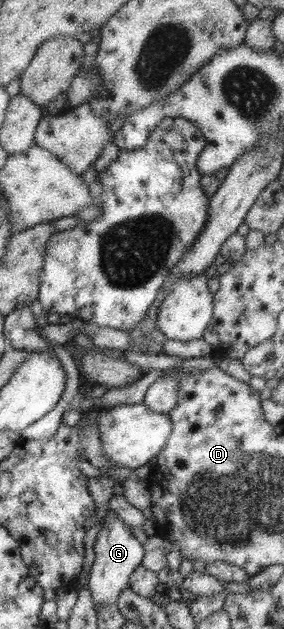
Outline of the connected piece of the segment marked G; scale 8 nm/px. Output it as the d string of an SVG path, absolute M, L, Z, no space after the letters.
M109 509L103 520L105 521L95 542L95 559L89 570L89 584L87 584L96 610L102 604L116 604L119 595L130 586L130 576L142 564L145 556L144 546L134 537L131 528L125 525L112 510Z

